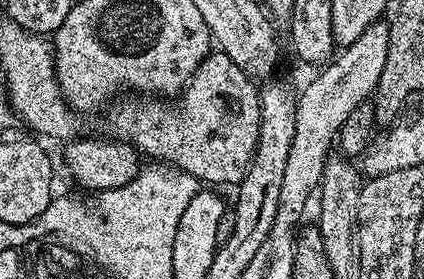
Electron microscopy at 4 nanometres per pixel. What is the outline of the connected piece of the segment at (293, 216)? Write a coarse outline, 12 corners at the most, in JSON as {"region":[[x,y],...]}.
{"region":[[378,21],[298,95],[293,148],[259,258],[295,258],[342,124],[385,68]]}

